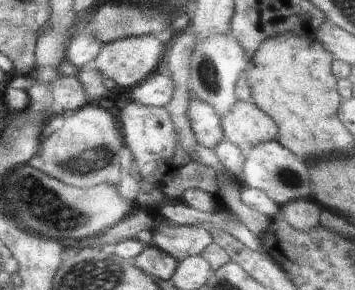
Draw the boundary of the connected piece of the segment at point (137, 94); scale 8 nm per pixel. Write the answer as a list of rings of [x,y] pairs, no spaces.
[[[155,72],[131,90],[131,98],[150,107],[165,107],[169,104],[174,92],[172,78]]]

